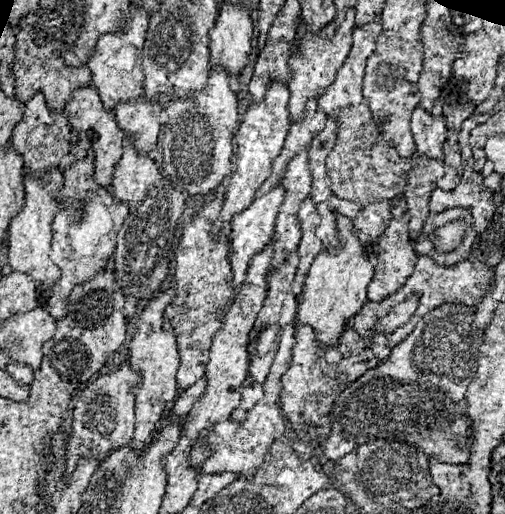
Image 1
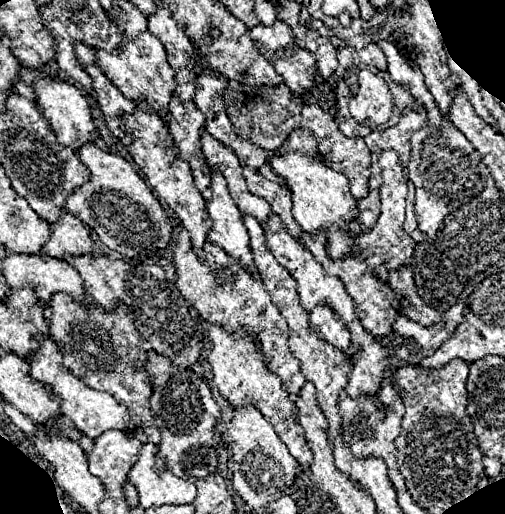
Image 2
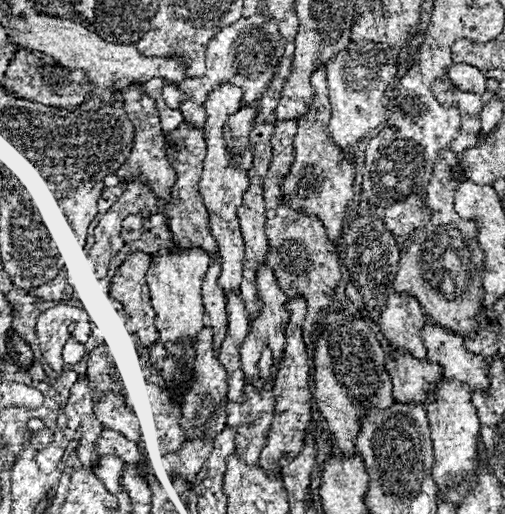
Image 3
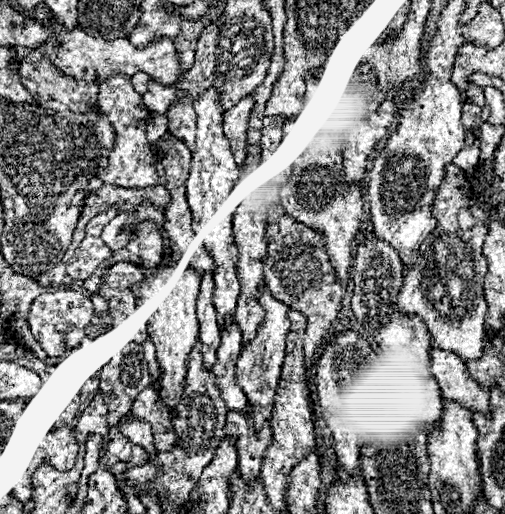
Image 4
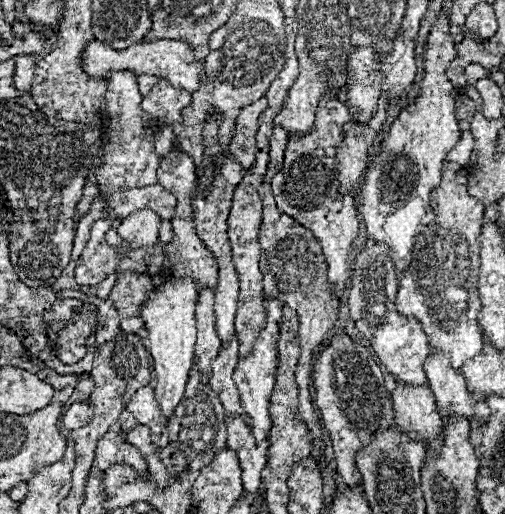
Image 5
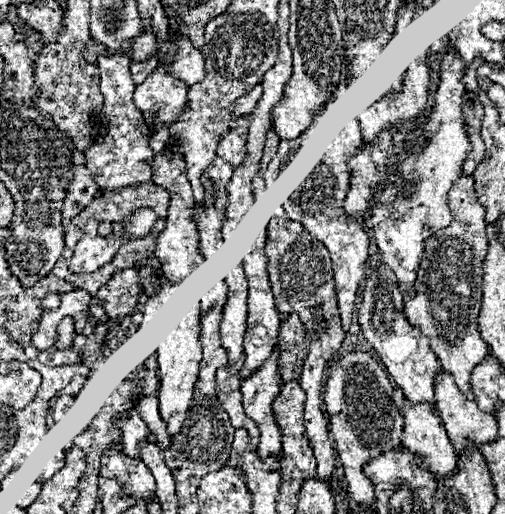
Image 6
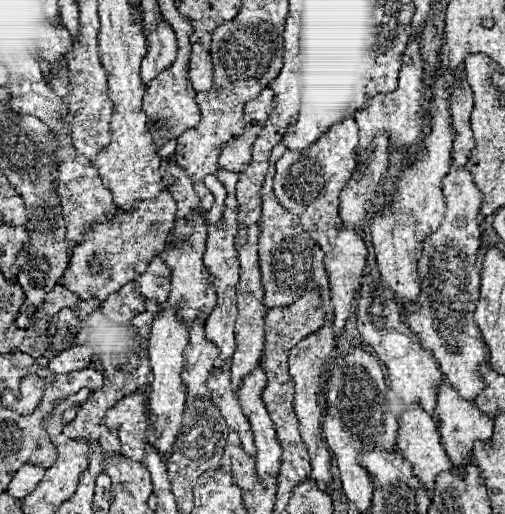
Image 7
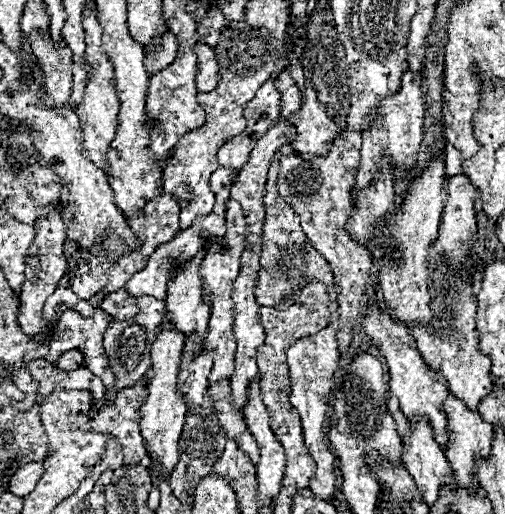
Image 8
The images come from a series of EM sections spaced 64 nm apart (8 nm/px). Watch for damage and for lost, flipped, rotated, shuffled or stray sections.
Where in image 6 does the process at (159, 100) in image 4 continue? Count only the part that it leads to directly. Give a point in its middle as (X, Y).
(163, 97)

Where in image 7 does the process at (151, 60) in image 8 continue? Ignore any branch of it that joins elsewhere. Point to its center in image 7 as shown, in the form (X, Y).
(161, 42)

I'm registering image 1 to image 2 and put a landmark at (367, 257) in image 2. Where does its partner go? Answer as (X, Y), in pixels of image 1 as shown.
(330, 341)

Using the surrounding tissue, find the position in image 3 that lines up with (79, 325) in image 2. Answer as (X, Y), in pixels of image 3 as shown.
(445, 284)

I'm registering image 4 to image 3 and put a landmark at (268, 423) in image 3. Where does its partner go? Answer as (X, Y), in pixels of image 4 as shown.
(266, 426)

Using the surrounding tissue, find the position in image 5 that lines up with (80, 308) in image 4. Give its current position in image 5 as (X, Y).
(90, 316)

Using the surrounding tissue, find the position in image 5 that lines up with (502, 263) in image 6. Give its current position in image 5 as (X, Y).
(498, 260)

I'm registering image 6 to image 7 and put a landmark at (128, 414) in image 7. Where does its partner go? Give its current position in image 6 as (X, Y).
(134, 420)

